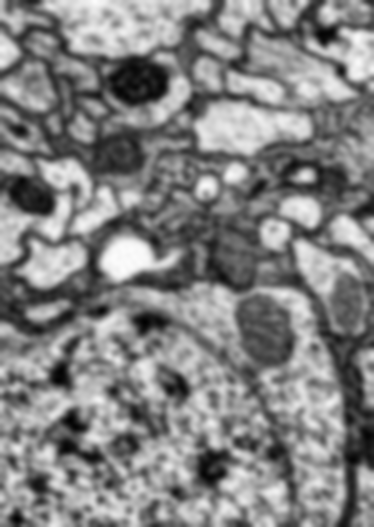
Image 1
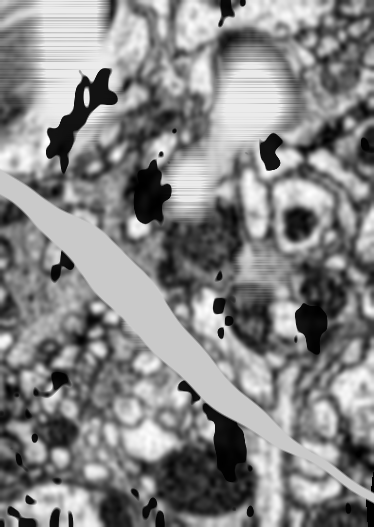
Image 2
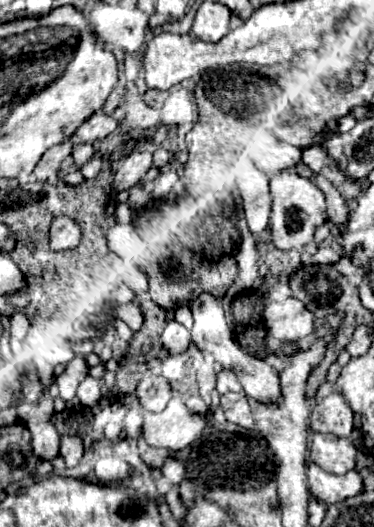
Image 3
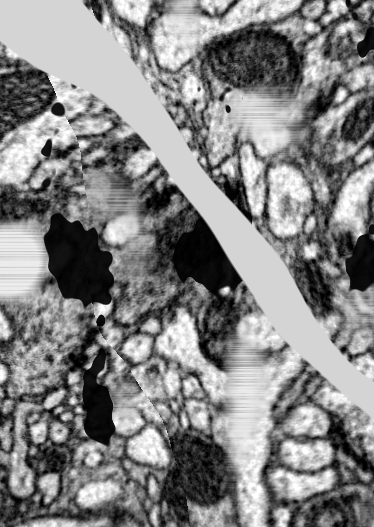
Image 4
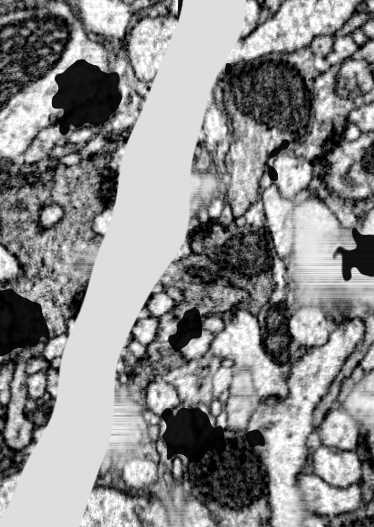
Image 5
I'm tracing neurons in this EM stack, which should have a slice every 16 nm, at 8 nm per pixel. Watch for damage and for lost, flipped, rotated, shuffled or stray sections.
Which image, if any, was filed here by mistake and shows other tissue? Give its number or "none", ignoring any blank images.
1

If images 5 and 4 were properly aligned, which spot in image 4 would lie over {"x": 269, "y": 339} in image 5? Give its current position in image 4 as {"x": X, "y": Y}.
{"x": 210, "y": 343}

